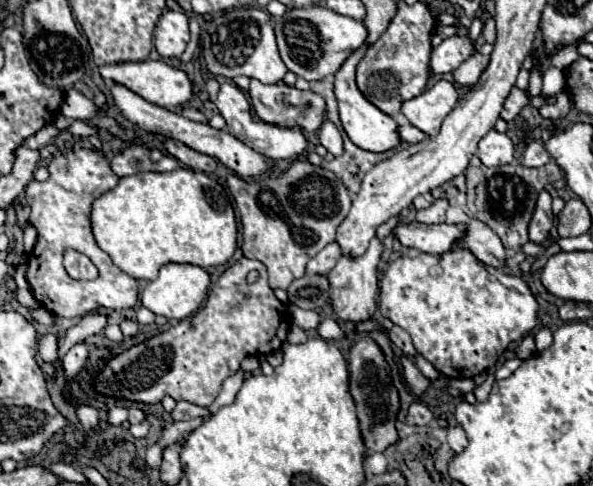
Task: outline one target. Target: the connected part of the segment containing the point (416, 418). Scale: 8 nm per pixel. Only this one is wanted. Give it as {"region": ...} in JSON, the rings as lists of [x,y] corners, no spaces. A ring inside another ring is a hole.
{"region":[[[413,403],[407,413],[407,423],[409,425],[429,425],[433,421],[433,413],[427,405],[423,403]]]}

